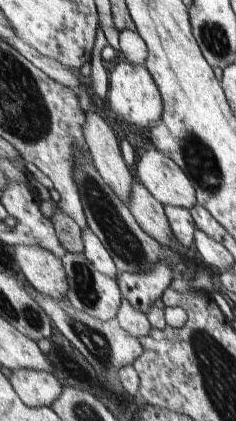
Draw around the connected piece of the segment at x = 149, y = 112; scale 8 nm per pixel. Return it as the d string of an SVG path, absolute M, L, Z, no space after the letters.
M120 61L110 74L107 100L114 116L124 124L132 124L138 128L150 128L163 116L163 99L159 85L152 78L146 66Z

